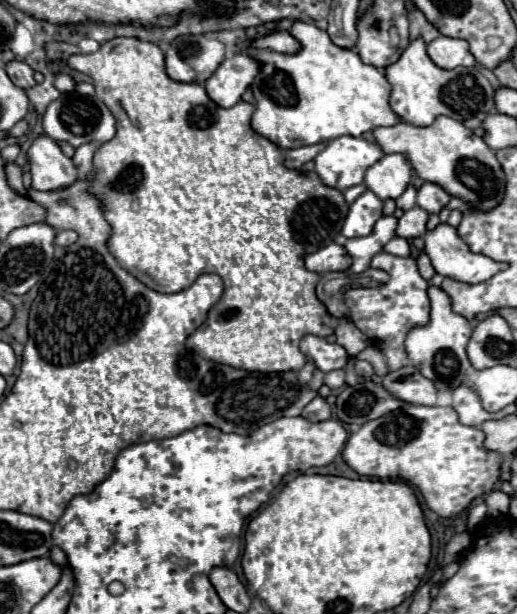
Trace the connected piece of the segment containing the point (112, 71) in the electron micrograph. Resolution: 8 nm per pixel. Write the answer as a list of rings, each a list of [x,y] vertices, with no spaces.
[[[114,37],[106,43],[100,45],[98,51],[90,55],[70,55],[68,59],[70,69],[76,69],[80,73],[86,73],[96,89],[98,99],[104,101],[104,105],[110,109],[110,113],[116,119],[116,137],[112,137],[106,145],[100,145],[94,153],[94,169],[92,177],[88,181],[88,191],[90,195],[98,197],[102,203],[102,211],[106,221],[112,227],[112,237],[108,239],[108,249],[114,255],[114,259],[130,273],[134,275],[140,283],[146,287],[158,291],[158,293],[174,293],[182,291],[182,287],[188,287],[192,279],[196,279],[202,273],[216,273],[224,281],[224,294],[209,311],[205,323],[203,323],[195,333],[186,339],[186,349],[192,353],[202,355],[204,359],[224,363],[236,369],[246,369],[246,371],[260,371],[260,373],[282,373],[282,371],[298,371],[306,363],[306,355],[300,351],[298,343],[304,335],[312,333],[318,337],[328,337],[334,333],[338,319],[332,317],[326,311],[326,305],[316,297],[316,283],[320,279],[318,273],[310,273],[304,267],[304,257],[310,251],[318,251],[318,247],[326,247],[326,243],[332,243],[336,235],[342,229],[342,223],[346,219],[348,203],[344,201],[342,191],[334,187],[326,187],[320,177],[312,171],[312,177],[304,171],[296,169],[286,169],[284,167],[284,155],[282,151],[258,135],[252,125],[252,113],[254,105],[240,101],[230,109],[218,107],[204,91],[202,85],[198,83],[178,83],[166,75],[164,69],[164,53],[150,41],[140,41],[138,37]]]

